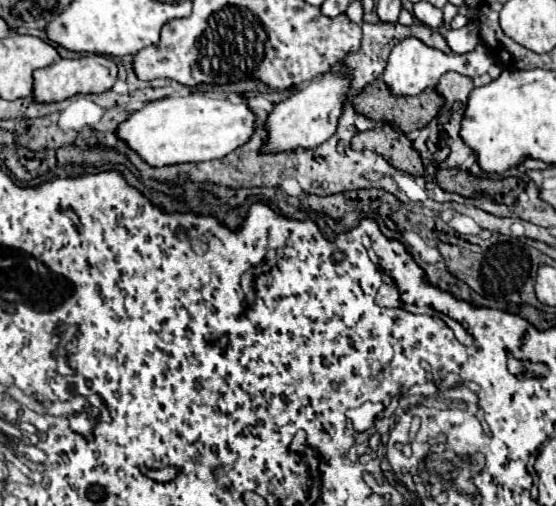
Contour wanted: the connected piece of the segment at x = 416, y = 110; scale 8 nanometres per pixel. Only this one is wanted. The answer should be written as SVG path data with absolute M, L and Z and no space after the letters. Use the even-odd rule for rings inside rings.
M375 80L371 82L357 98L355 98L355 108L365 114L367 118L373 120L383 120L383 122L391 122L397 128L401 128L405 134L413 132L415 128L425 128L431 118L437 116L437 112L441 112L445 100L441 100L441 94L435 88L427 88L425 92L421 92L419 96L393 96L393 92L389 92L389 88L385 88L383 80Z

